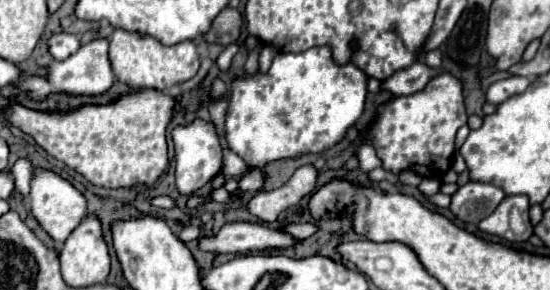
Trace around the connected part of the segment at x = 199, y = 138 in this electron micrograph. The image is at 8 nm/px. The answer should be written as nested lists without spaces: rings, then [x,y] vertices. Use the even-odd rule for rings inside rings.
[[[195,120],[189,126],[179,126],[173,130],[173,142],[175,142],[175,162],[177,162],[177,188],[181,194],[191,194],[203,184],[207,184],[221,168],[221,146],[219,136],[215,132],[213,124],[207,124],[203,120]]]

